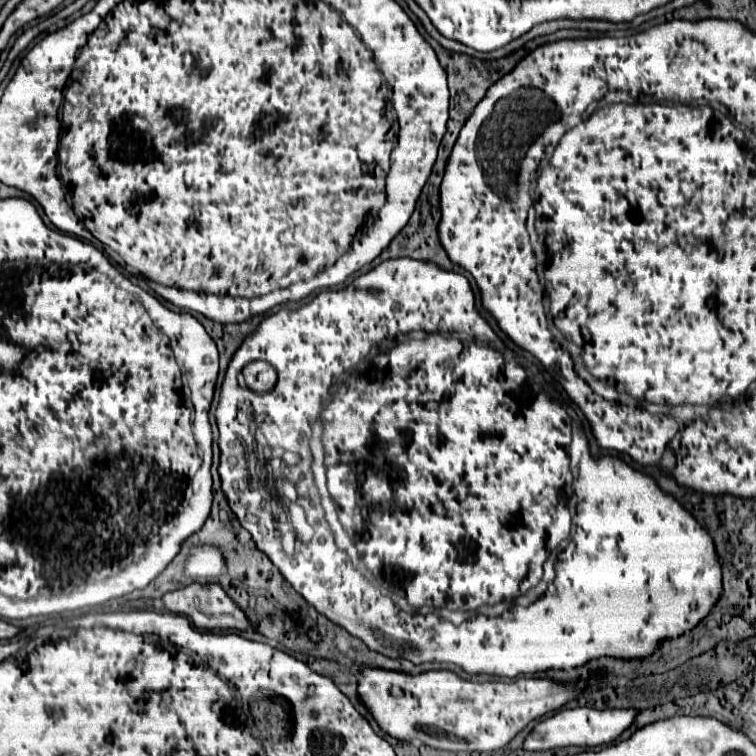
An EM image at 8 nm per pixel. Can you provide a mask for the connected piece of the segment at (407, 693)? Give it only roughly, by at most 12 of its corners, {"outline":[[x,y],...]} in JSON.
{"outline":[[365,669],[359,697],[395,739],[495,751],[583,683],[469,683]]}

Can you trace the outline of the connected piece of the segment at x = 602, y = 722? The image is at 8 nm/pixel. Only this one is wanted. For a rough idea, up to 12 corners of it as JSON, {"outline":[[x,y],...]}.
{"outline":[[565,709],[537,723],[529,751],[607,745],[637,709]]}

